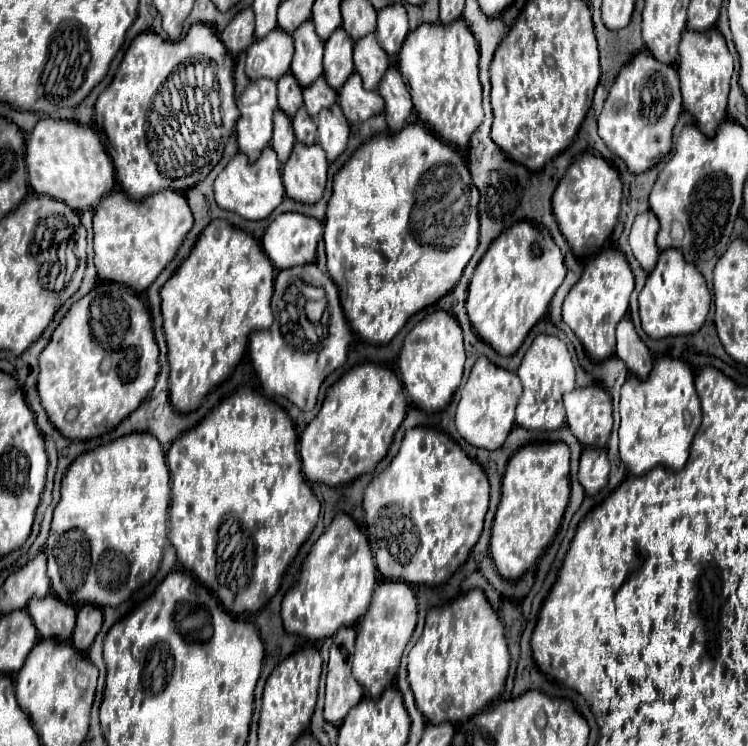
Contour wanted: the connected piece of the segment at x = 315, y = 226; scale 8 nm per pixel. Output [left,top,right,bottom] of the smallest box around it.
[262,213,322,269]

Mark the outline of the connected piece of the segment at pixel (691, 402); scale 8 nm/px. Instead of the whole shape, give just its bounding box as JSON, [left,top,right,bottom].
[620,357,702,475]

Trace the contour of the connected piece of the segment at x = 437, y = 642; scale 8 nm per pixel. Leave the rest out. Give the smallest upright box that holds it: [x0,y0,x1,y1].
[408,589,510,723]

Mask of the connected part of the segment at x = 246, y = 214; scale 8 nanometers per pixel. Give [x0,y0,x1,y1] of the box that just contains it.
[214,147,284,221]

